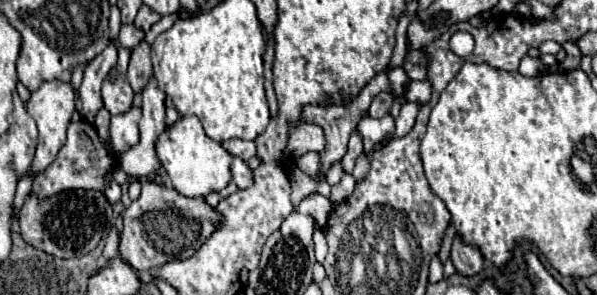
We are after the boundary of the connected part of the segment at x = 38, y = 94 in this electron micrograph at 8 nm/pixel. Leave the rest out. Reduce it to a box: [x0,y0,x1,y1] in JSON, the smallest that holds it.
[24,81,78,177]

